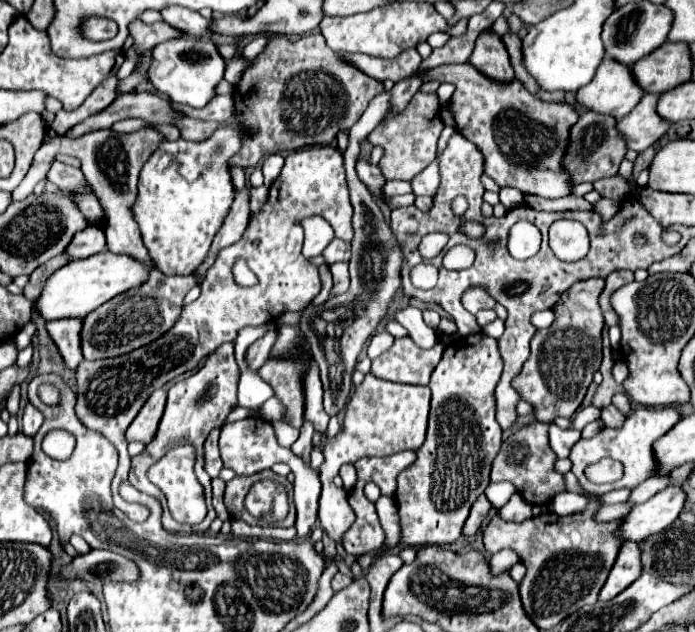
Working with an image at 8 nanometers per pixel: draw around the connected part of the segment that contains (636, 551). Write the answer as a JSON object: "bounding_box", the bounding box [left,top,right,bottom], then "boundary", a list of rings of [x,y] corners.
{"bounding_box":[598,541,642,603],"boundary":[[[626,541],[620,549],[618,561],[614,563],[614,569],[610,571],[610,577],[606,585],[602,587],[598,601],[606,603],[614,599],[618,593],[622,593],[626,587],[630,587],[642,573],[642,559],[640,559],[640,547],[634,541]]]}

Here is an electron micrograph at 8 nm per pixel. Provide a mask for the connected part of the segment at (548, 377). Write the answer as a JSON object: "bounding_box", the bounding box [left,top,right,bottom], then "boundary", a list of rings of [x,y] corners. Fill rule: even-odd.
{"bounding_box":[512,279,604,423],"boundary":[[[604,279],[578,281],[562,295],[554,307],[556,321],[550,329],[540,329],[532,339],[532,353],[522,373],[512,381],[520,397],[534,405],[534,417],[550,423],[556,417],[572,417],[580,407],[594,373],[602,363],[602,327],[604,317],[598,297],[604,289]]]}

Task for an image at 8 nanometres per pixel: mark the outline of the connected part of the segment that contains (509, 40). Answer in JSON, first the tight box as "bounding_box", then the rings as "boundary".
{"bounding_box":[504,33,564,101],"boundary":[[[506,33],[504,41],[506,41],[506,49],[508,49],[508,53],[510,53],[510,61],[512,61],[514,73],[516,73],[516,77],[526,85],[526,89],[528,89],[530,93],[534,93],[536,97],[546,99],[546,101],[564,101],[564,93],[562,93],[562,91],[552,91],[552,93],[550,93],[550,91],[544,91],[544,89],[536,83],[536,79],[526,71],[524,61],[522,61],[522,39],[520,39],[516,33]]]}

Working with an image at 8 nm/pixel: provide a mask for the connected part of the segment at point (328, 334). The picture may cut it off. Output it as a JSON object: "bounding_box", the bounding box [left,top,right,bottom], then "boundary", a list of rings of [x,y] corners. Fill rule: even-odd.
{"bounding_box":[300,91,404,415],"boundary":[[[384,91],[370,101],[360,121],[350,129],[350,143],[348,149],[344,151],[344,167],[354,207],[354,217],[352,217],[354,237],[350,241],[352,243],[350,289],[342,295],[334,295],[328,303],[320,307],[308,307],[300,323],[300,329],[308,337],[314,361],[320,367],[320,377],[324,385],[324,409],[328,411],[328,415],[336,415],[346,407],[352,387],[352,371],[358,361],[358,355],[364,349],[366,341],[374,335],[376,327],[386,321],[388,307],[396,299],[396,291],[402,287],[402,277],[400,277],[400,269],[404,263],[402,245],[396,241],[388,225],[388,219],[384,217],[384,211],[376,205],[374,197],[370,195],[366,185],[362,185],[354,169],[360,153],[360,141],[374,131],[374,127],[386,117],[388,109],[390,109],[390,91]]]}

